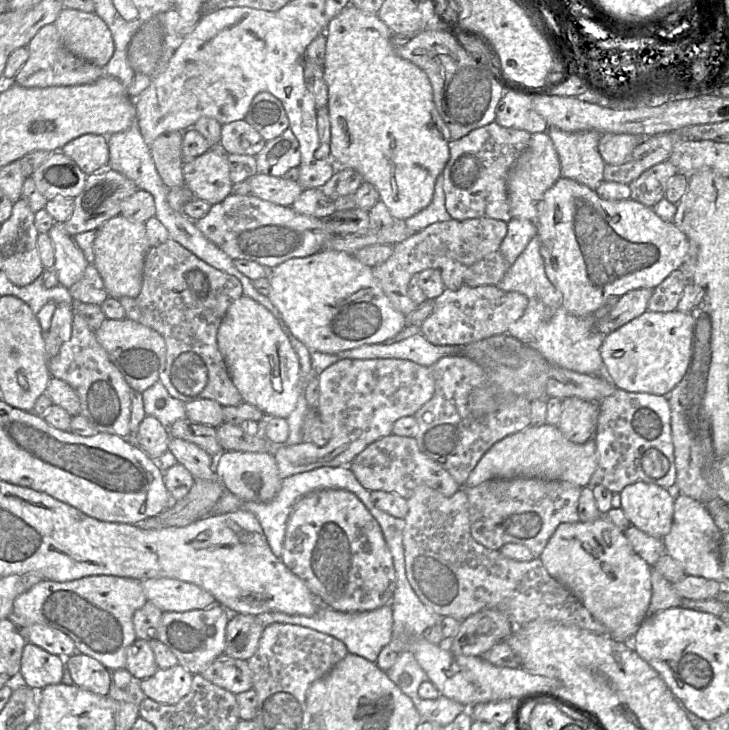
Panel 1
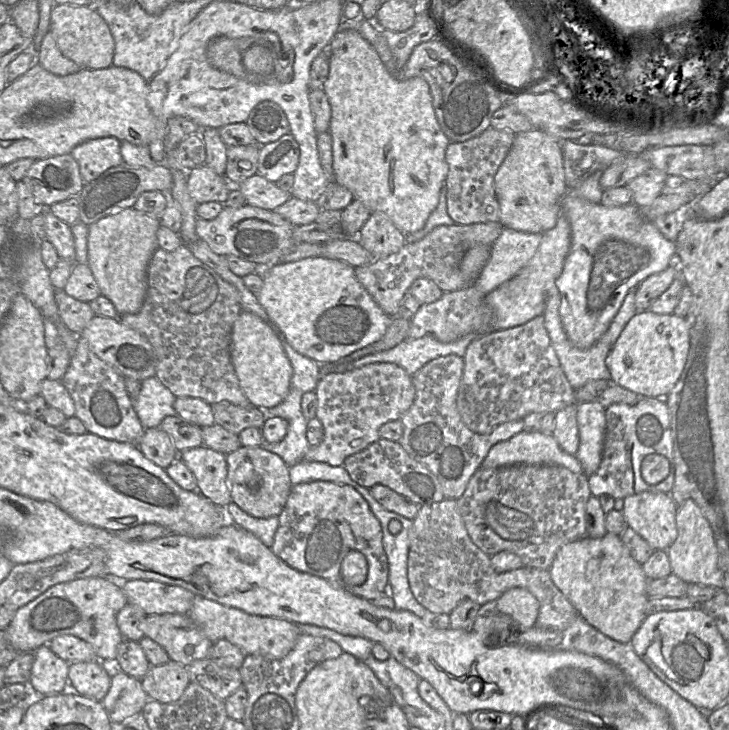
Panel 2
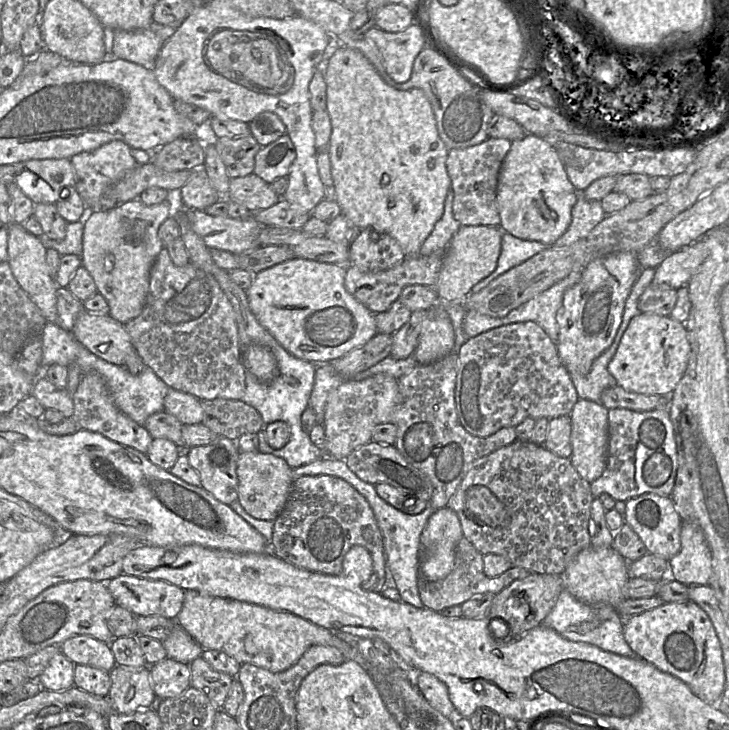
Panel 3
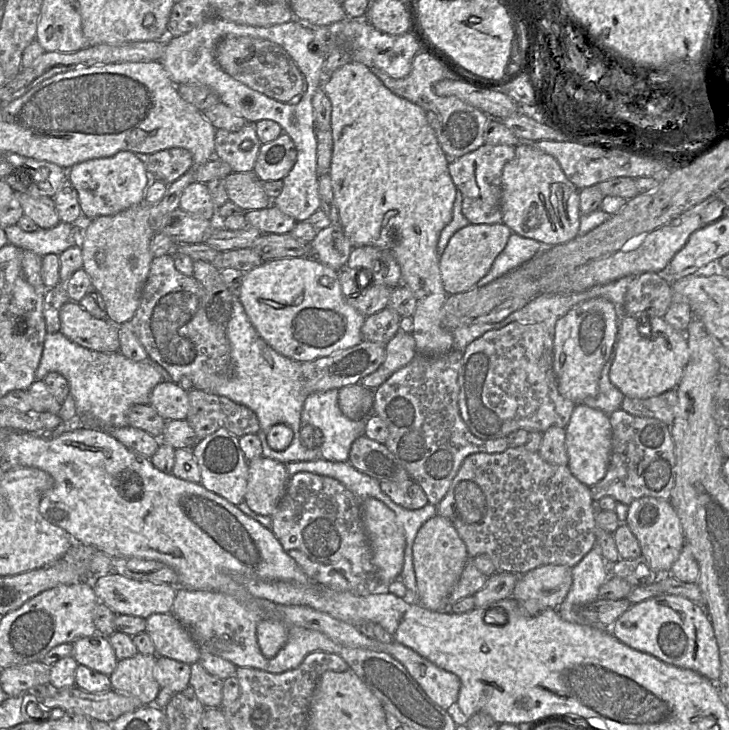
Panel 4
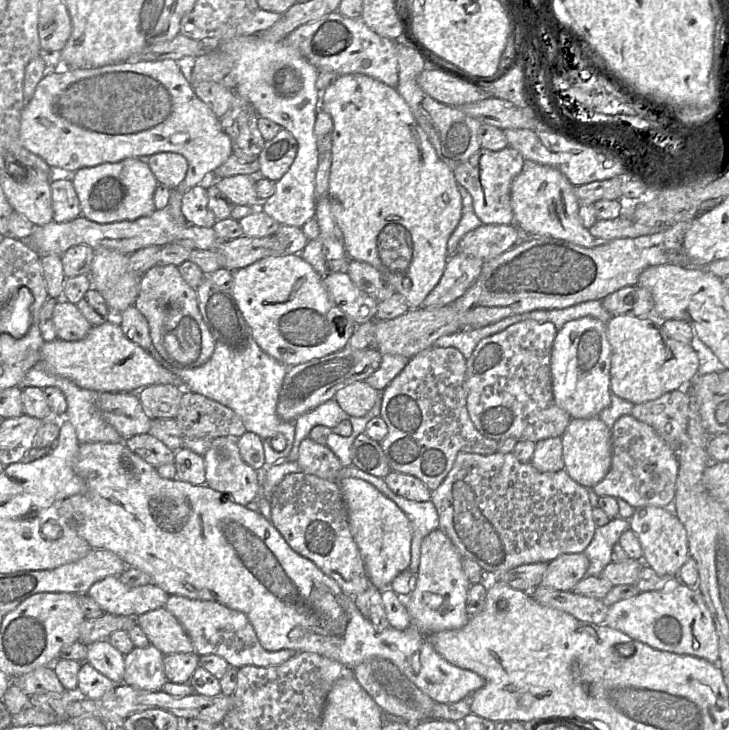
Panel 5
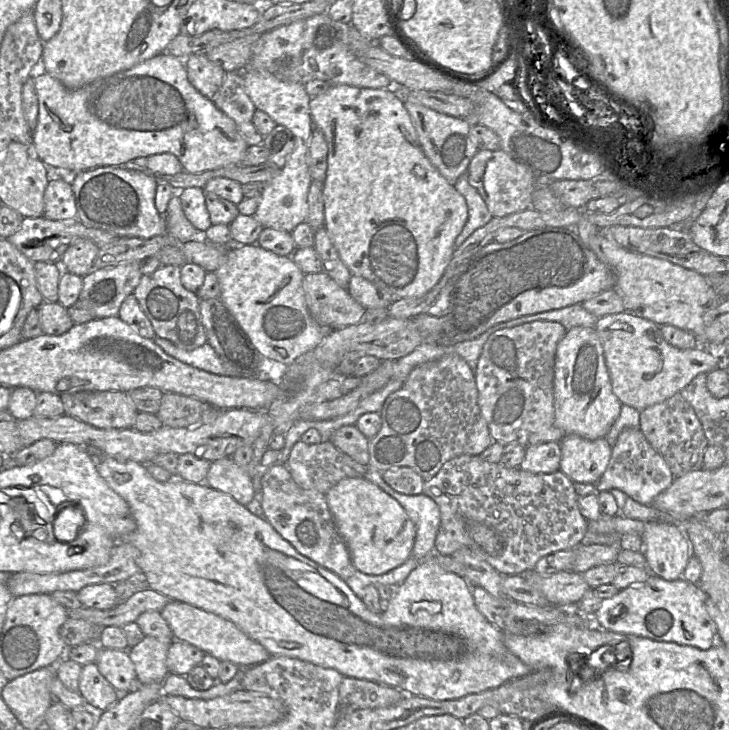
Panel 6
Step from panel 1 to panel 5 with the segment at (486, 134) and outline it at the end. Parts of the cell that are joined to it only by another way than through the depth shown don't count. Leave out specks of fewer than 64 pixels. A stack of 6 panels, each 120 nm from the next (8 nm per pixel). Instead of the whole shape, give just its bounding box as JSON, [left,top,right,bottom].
[453,146,524,225]

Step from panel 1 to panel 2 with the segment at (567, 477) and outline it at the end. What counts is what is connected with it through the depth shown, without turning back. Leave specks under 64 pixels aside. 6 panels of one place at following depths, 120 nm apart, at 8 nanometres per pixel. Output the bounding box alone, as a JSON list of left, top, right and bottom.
[480,430,583,474]

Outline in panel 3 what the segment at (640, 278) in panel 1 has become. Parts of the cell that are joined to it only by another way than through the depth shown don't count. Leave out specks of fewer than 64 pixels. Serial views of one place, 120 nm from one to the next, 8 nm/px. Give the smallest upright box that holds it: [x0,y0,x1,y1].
[556,253,641,375]

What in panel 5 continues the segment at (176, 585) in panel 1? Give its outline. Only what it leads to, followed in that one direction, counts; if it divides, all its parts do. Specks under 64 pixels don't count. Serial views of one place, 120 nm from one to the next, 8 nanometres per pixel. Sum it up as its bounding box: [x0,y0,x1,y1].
[87,576,169,618]

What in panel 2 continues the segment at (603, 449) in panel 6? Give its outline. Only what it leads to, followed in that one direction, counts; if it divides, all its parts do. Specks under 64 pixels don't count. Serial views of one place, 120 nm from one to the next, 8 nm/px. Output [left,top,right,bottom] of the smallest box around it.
[575,402,606,476]

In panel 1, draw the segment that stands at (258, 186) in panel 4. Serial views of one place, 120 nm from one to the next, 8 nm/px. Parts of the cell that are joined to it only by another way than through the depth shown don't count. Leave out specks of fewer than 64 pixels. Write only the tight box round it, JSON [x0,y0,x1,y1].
[250,174,303,207]

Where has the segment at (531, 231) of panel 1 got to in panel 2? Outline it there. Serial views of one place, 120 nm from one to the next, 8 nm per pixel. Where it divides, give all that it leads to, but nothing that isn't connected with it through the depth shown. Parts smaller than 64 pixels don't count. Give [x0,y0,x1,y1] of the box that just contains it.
[473,228,542,294]

